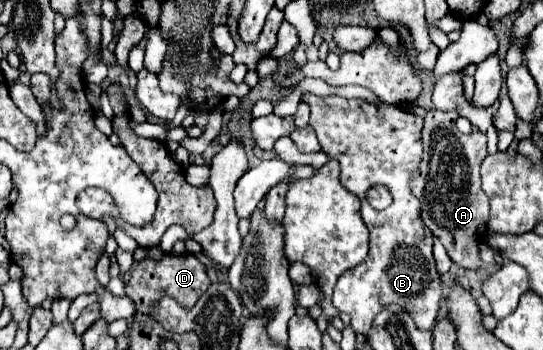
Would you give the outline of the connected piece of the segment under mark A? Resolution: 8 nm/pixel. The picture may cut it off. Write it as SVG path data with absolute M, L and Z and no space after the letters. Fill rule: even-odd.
M432 110L424 118L422 162L410 178L412 194L422 202L422 220L444 244L448 256L460 268L480 268L478 246L488 224L488 198L480 188L480 164L486 158L486 136L482 132L462 134L456 128L458 110Z

